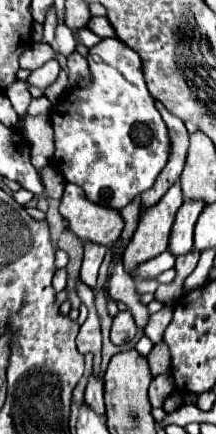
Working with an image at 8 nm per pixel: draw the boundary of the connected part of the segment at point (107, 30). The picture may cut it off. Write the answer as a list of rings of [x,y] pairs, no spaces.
[[[92,17],[90,19],[90,25],[88,25],[90,31],[94,31],[98,37],[106,39],[106,37],[116,37],[116,31],[112,29],[110,21],[106,17]]]

